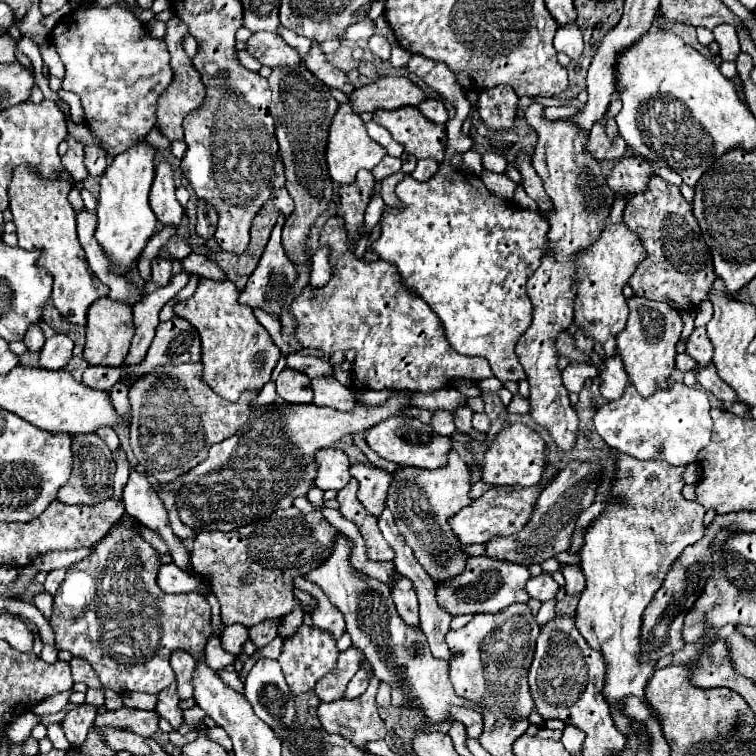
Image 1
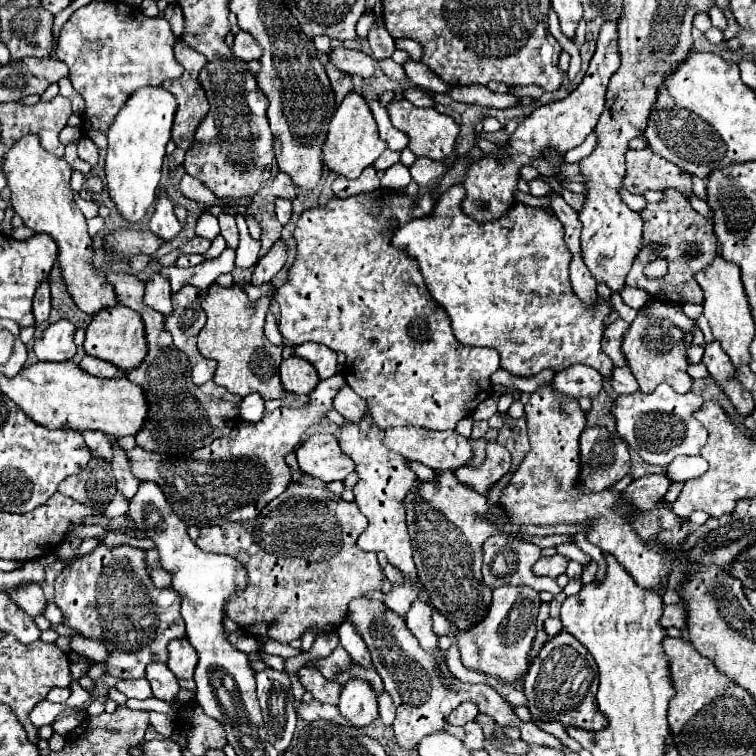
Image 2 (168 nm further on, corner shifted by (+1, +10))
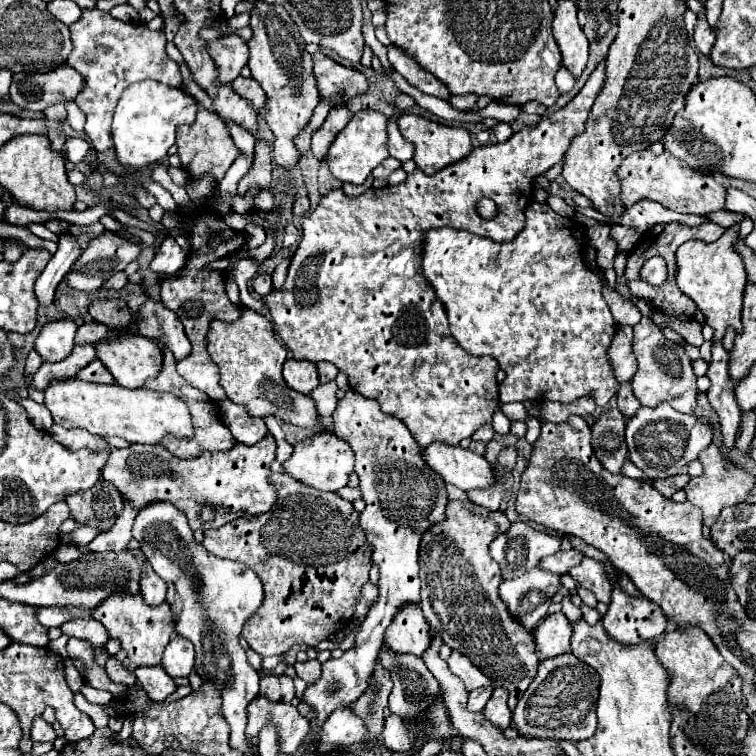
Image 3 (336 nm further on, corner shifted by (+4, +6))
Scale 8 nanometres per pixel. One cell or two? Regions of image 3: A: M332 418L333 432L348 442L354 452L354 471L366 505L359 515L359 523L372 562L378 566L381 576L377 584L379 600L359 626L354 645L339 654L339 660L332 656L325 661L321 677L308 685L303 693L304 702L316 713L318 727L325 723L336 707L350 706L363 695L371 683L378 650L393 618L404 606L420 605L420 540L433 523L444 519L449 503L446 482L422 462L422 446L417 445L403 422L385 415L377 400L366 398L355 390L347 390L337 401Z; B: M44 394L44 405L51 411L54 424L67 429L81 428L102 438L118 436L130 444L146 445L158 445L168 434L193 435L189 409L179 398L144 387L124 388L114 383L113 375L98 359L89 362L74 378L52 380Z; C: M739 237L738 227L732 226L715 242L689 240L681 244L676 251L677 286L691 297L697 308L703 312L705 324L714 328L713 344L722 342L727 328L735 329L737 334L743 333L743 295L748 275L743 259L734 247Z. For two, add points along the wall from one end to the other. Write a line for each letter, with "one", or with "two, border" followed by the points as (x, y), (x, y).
A: one
B: two, border (76, 377), (96, 383), (113, 383)
C: one

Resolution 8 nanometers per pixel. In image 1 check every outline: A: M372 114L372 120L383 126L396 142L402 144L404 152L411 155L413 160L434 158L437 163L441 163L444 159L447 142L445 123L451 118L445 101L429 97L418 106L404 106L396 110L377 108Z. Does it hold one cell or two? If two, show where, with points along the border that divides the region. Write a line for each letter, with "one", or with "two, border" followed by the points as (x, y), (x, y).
A: two, border (416, 106), (432, 121), (444, 124)

